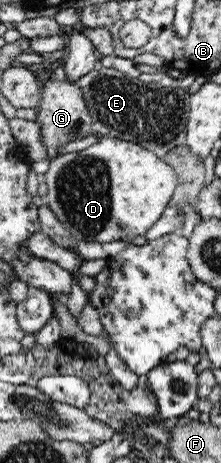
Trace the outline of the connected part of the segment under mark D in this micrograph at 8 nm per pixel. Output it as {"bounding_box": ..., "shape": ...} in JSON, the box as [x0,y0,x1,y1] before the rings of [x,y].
{"bounding_box":[42,136,178,244],"shape":[[[102,136],[85,150],[65,152],[52,158],[42,178],[46,180],[49,190],[44,204],[49,206],[65,228],[78,240],[101,244],[143,236],[160,219],[172,200],[178,182],[174,168],[152,150],[136,142]]]}

